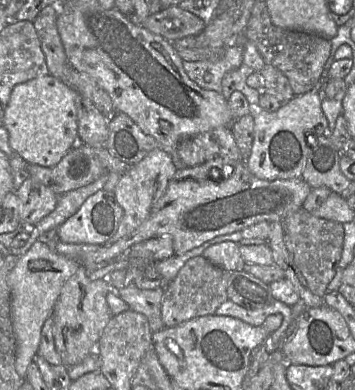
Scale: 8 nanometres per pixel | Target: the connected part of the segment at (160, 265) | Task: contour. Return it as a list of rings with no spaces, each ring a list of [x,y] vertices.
[[[241,231],[227,235],[221,235],[182,255],[174,254],[166,260],[157,261],[155,262],[154,267],[156,271],[162,276],[163,285],[167,285],[177,276],[178,272],[186,264],[187,261],[194,257],[202,256],[202,253],[210,246],[226,241],[238,243],[242,239],[243,237],[241,235]]]

